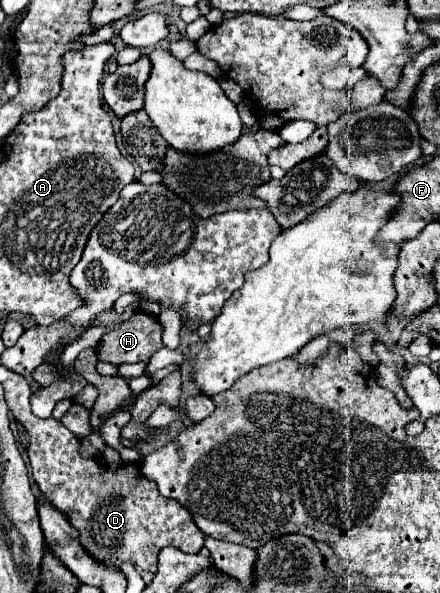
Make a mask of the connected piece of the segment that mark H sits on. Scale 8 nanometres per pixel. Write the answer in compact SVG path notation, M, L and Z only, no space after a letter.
M115 309L103 311L99 317L93 319L91 327L107 327L109 331L99 339L97 345L93 345L99 361L107 361L113 365L121 365L121 363L147 363L149 357L159 351L163 347L163 327L159 323L159 319L155 315L143 313L143 311L135 311L127 321L119 321L121 315Z

